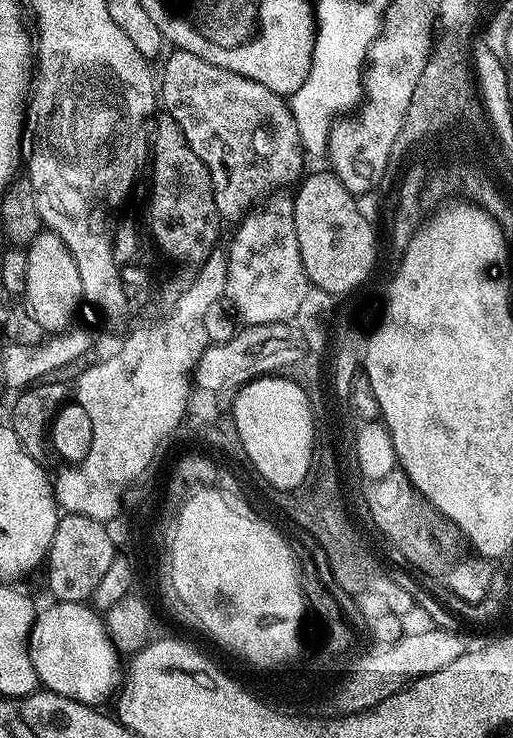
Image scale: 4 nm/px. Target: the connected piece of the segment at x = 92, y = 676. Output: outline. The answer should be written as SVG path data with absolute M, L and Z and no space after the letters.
M52 602L49 608L41 607L32 624L32 633L28 635L28 653L37 681L49 692L57 692L71 700L96 706L101 703L99 700L104 700L111 694L112 687L113 692L117 687L116 671L120 668L121 657L108 636L103 619L87 603Z

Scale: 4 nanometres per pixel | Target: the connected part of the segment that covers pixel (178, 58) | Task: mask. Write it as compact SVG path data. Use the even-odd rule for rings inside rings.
M179 50L167 53L168 61L164 64L164 73L159 73L158 100L163 111L178 122L190 150L208 168L212 179L212 189L216 191L216 209L221 217L240 218L253 207L255 200L263 198L267 192L288 184L291 180L299 181L304 168L304 149L300 144L298 128L289 108L289 101L276 92L266 90L258 82L242 74L234 74L225 68L214 66L198 54Z

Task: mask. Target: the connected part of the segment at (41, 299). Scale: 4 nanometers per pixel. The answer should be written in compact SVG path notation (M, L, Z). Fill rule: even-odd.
M41 230L27 245L28 265L26 266L26 286L24 292L28 300L26 307L45 333L55 334L65 331L73 323L72 315L82 304L82 278L78 278L78 266L62 238L58 234Z

